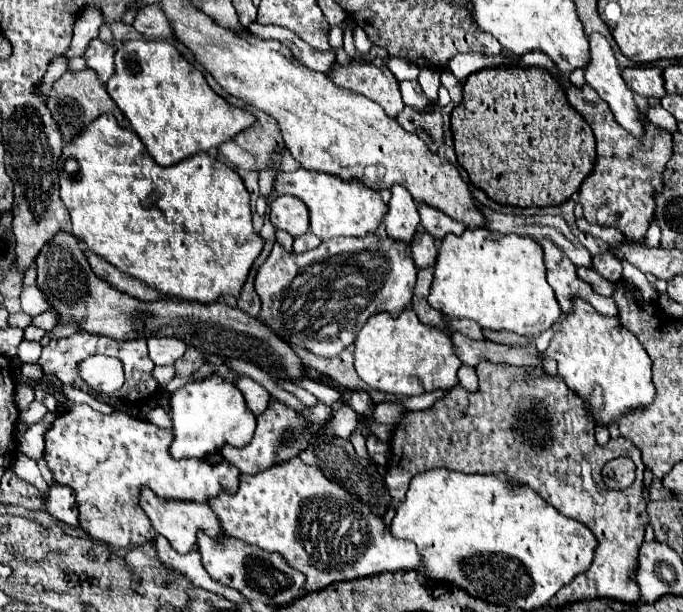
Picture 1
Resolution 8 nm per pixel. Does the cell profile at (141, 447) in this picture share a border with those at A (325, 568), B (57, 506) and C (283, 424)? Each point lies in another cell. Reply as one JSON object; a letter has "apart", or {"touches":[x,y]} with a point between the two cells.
{"A":{"touches":[227,492]},"B":{"touches":[74,498]},"C":{"touches":[234,466]}}

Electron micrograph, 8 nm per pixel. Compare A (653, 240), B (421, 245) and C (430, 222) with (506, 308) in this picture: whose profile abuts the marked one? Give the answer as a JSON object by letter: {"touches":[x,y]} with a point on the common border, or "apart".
{"A":"apart","B":{"touches":[436,255]},"C":{"touches":[453,234]}}

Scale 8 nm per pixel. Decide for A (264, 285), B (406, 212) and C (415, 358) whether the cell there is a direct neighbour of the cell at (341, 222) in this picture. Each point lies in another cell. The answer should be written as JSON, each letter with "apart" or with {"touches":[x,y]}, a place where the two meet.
{"A":{"touches":[348,236]},"B":{"touches":[386,213]},"C":"apart"}

